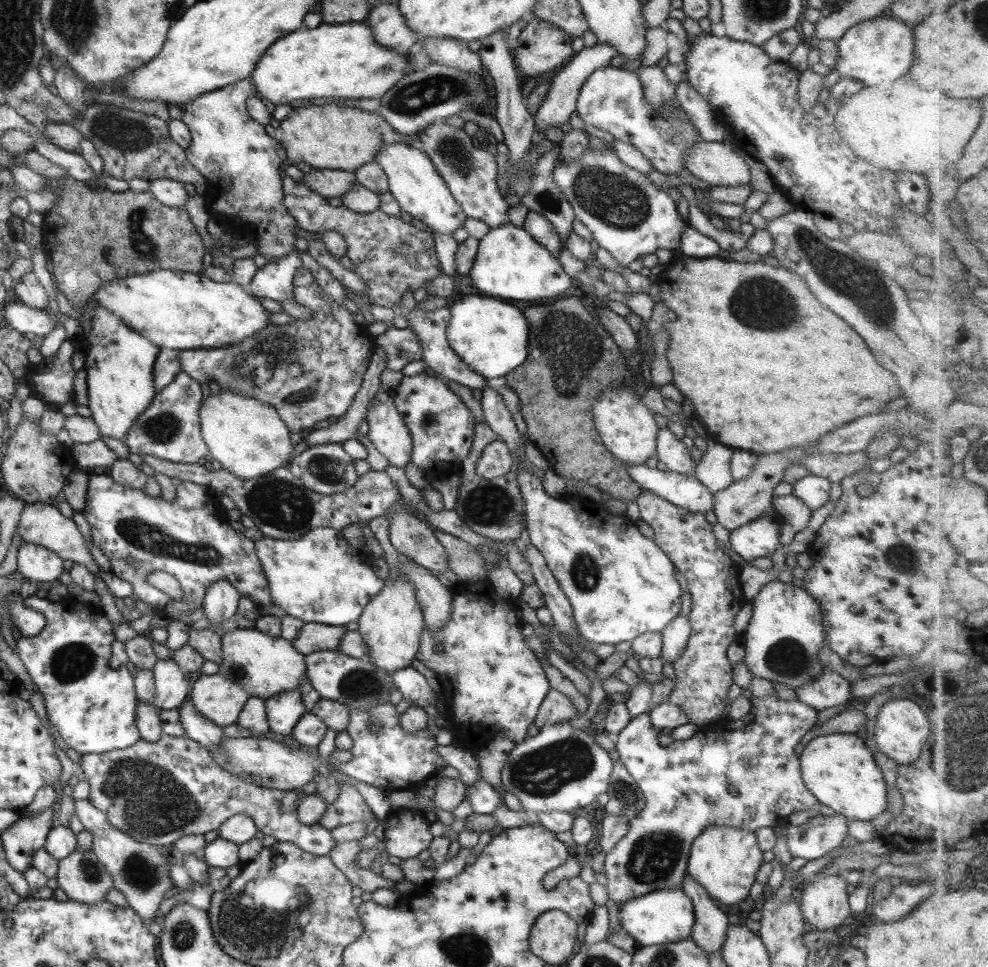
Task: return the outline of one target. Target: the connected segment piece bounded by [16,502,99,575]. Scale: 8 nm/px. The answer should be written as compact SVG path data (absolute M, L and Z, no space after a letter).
M41 502L25 503L21 508L16 527L17 534L21 538L20 542L33 542L37 546L43 546L63 560L71 560L73 563L87 567L91 575L99 572L99 567L95 564L92 554L88 552L87 542L81 536L81 532L77 530L75 522L72 518L61 515L55 505L47 505Z

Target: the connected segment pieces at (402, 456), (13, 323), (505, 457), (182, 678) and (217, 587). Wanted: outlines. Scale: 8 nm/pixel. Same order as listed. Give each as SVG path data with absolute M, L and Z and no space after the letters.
M378 391L365 414L368 425L365 439L388 460L388 464L403 469L411 456L411 437L393 404L391 393Z
M9 301L2 307L5 324L19 334L31 332L41 339L56 324L63 324L63 318L56 318L51 312L35 310L19 302Z
M499 438L485 445L475 461L475 475L483 479L503 476L509 470L511 470L509 448Z
M170 659L155 662L151 669L155 698L153 705L159 710L173 710L181 706L190 692L191 676Z
M216 580L205 590L202 601L203 618L215 623L231 619L238 608L238 598L237 590L229 582Z

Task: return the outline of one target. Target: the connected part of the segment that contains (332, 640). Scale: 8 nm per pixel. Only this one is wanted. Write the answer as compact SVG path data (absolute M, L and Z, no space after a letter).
M304 623L298 636L291 642L292 648L303 656L314 651L337 651L345 626L324 626L316 623Z

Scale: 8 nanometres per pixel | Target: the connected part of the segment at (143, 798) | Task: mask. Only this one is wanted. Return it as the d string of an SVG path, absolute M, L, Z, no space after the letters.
M161 733L161 737L153 743L140 738L135 744L123 750L110 750L103 754L82 754L79 758L79 768L83 772L82 780L89 784L87 797L89 802L105 814L111 826L145 845L169 847L182 836L204 835L206 832L218 830L219 825L234 814L251 816L259 832L273 836L276 841L289 842L308 854L327 856L335 845L331 830L323 828L317 822L304 825L297 820L300 793L295 790L266 789L241 781L219 768L207 749L185 736Z

